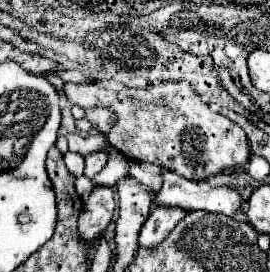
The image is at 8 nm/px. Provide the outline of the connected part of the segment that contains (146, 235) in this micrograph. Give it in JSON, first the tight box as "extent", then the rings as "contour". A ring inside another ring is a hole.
{"extent":[139,207,187,247],"contour":[[[155,207],[145,225],[141,227],[139,233],[139,247],[157,247],[177,225],[177,221],[181,221],[185,217],[187,211],[183,209],[165,209],[165,207]]]}

